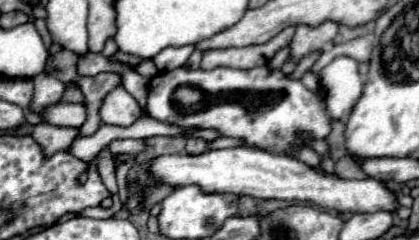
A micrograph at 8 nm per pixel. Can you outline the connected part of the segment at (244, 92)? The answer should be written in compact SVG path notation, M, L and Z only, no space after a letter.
M178 67L158 73L150 81L146 113L180 127L218 129L222 137L240 137L248 145L272 153L284 153L290 145L304 145L296 137L300 131L324 139L330 133L332 121L318 95L308 91L300 81L288 79L282 71L268 71L268 67L248 71L230 67L216 67L212 71Z

